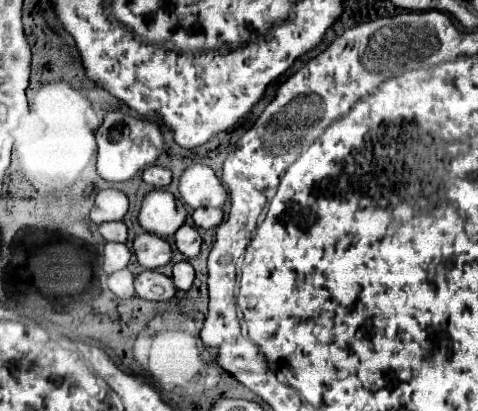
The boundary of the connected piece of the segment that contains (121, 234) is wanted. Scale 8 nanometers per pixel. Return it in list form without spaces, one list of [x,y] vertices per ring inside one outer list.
[[[104,222],[98,226],[98,230],[102,238],[108,242],[126,242],[128,238],[128,230],[124,222]]]

